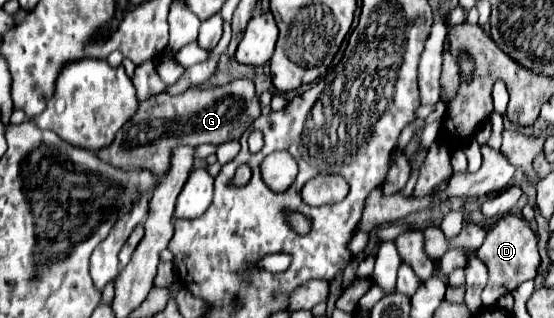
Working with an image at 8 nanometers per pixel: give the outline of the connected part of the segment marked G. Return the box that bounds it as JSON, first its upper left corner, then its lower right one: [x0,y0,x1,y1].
[98,80,260,178]

